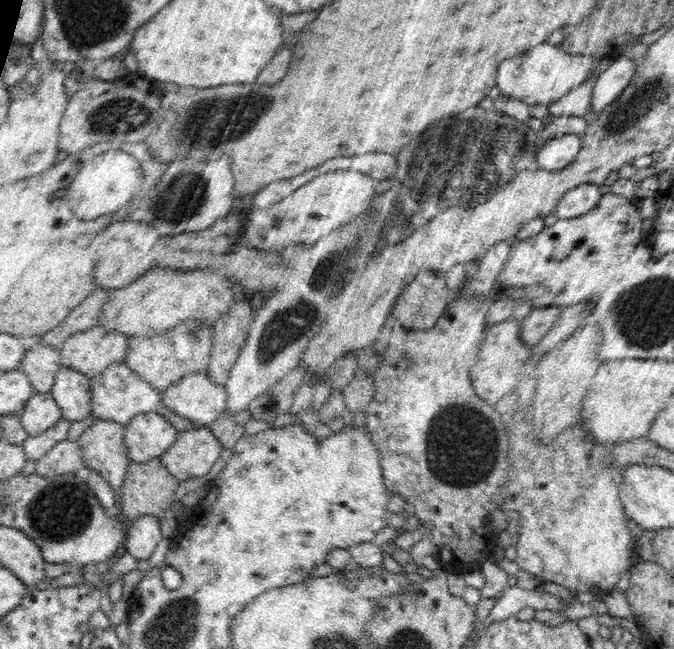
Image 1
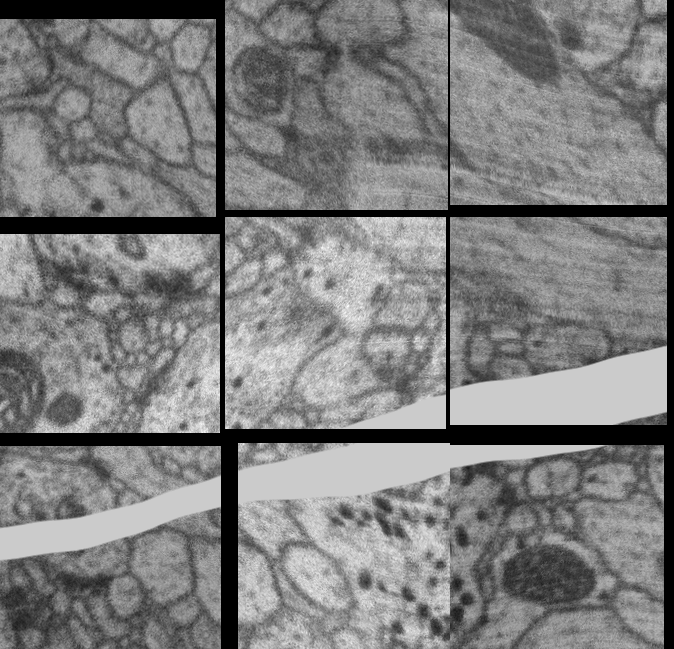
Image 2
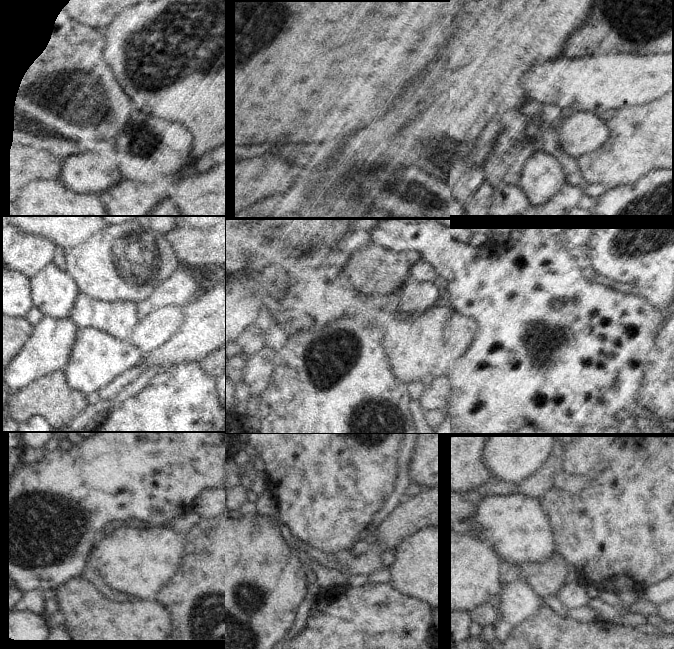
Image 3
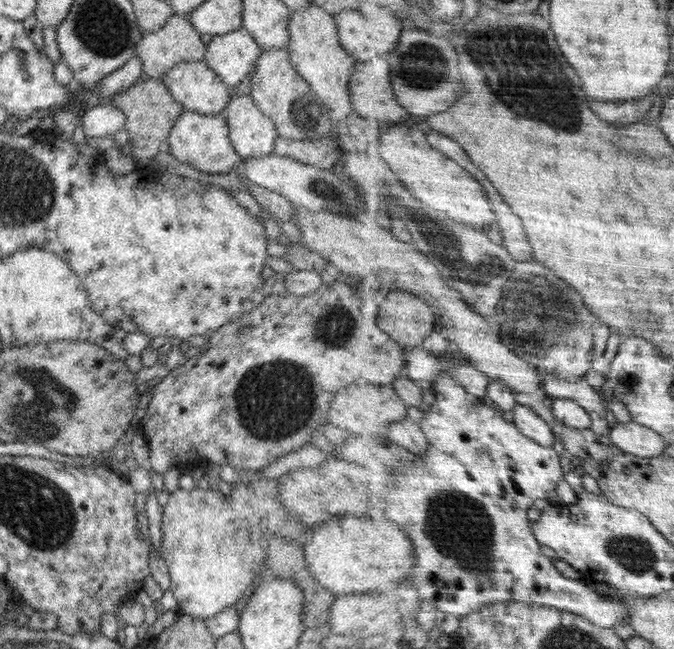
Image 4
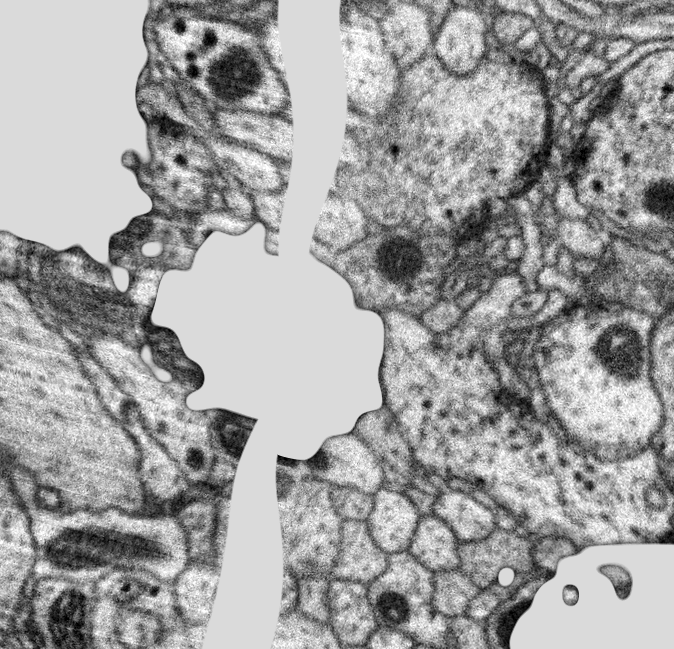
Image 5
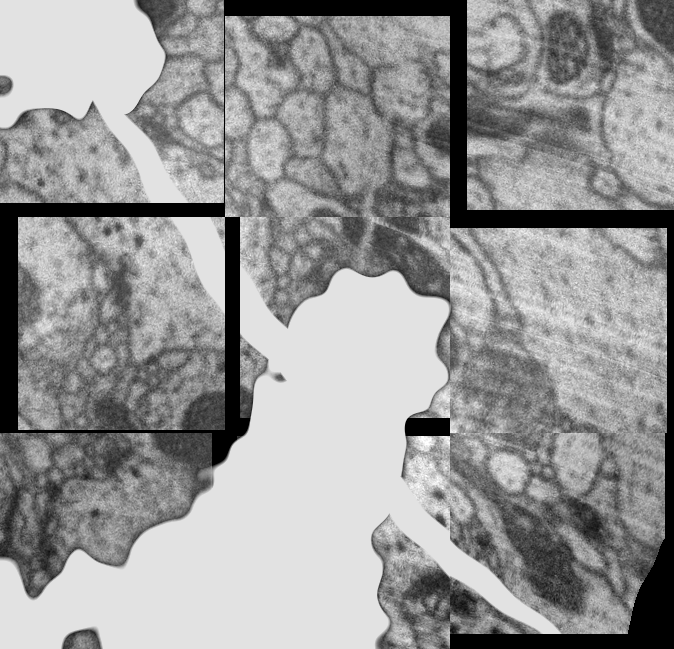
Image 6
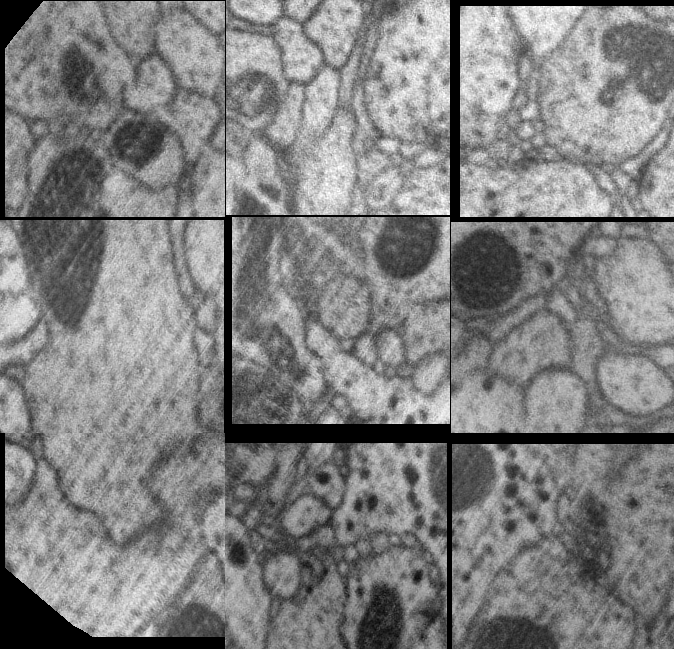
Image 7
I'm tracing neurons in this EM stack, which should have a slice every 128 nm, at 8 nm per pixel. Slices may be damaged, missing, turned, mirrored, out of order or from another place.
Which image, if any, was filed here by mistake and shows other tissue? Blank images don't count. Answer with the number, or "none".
none

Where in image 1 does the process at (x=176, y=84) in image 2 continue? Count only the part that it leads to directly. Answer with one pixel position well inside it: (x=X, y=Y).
(x=195, y=397)

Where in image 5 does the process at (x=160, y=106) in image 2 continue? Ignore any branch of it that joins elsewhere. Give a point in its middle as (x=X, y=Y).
(x=469, y=518)

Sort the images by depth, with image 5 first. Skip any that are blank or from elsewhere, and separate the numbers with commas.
5, 6, 1, 4, 7, 3, 2

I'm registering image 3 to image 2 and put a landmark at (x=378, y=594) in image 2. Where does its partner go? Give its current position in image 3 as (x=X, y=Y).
(x=538, y=412)

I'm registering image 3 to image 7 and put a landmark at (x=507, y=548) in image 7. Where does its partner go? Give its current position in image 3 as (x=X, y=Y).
(x=639, y=358)

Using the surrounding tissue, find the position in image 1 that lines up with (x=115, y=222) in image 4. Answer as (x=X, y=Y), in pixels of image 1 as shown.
(x=233, y=549)

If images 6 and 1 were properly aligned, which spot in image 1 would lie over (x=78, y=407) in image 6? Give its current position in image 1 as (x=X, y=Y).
(x=458, y=578)

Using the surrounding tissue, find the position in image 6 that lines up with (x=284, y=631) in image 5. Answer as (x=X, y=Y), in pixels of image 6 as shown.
(x=390, y=58)

